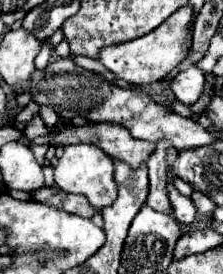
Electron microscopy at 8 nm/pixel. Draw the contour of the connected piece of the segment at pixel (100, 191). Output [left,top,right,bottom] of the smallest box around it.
[55,144,117,210]

